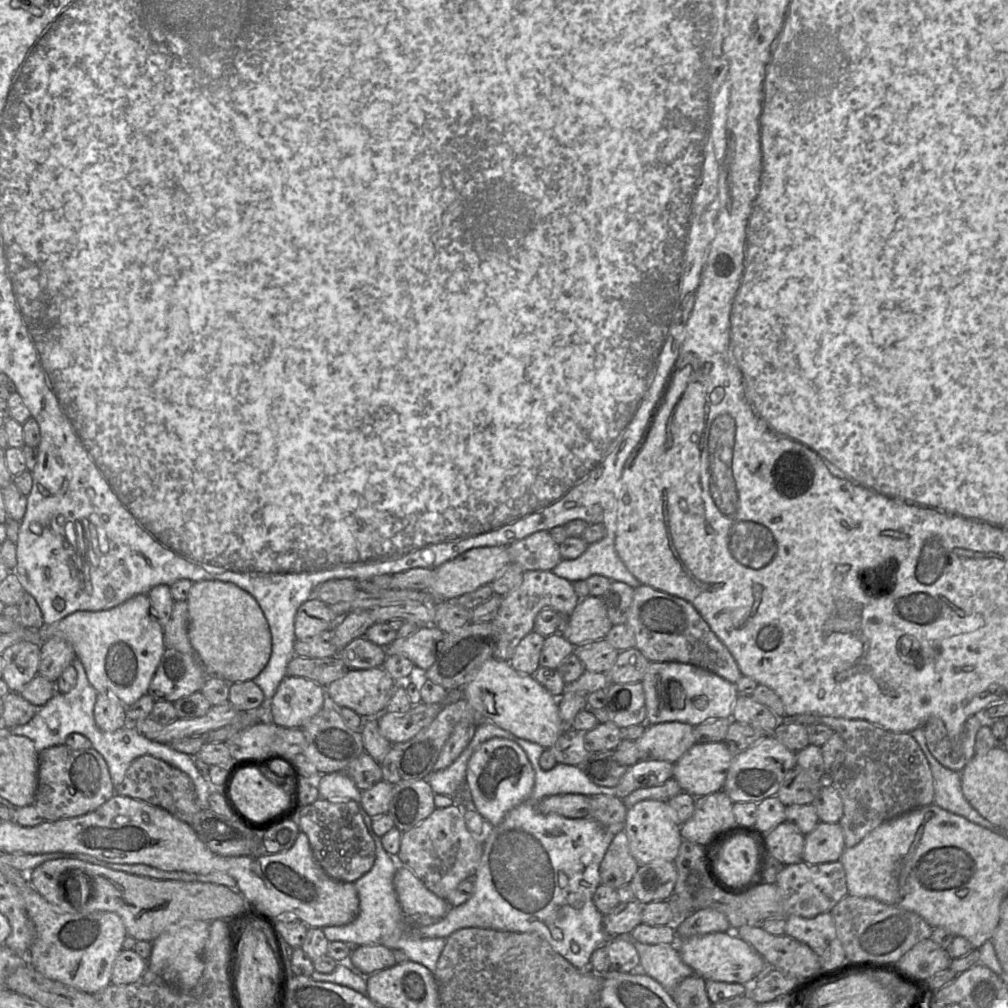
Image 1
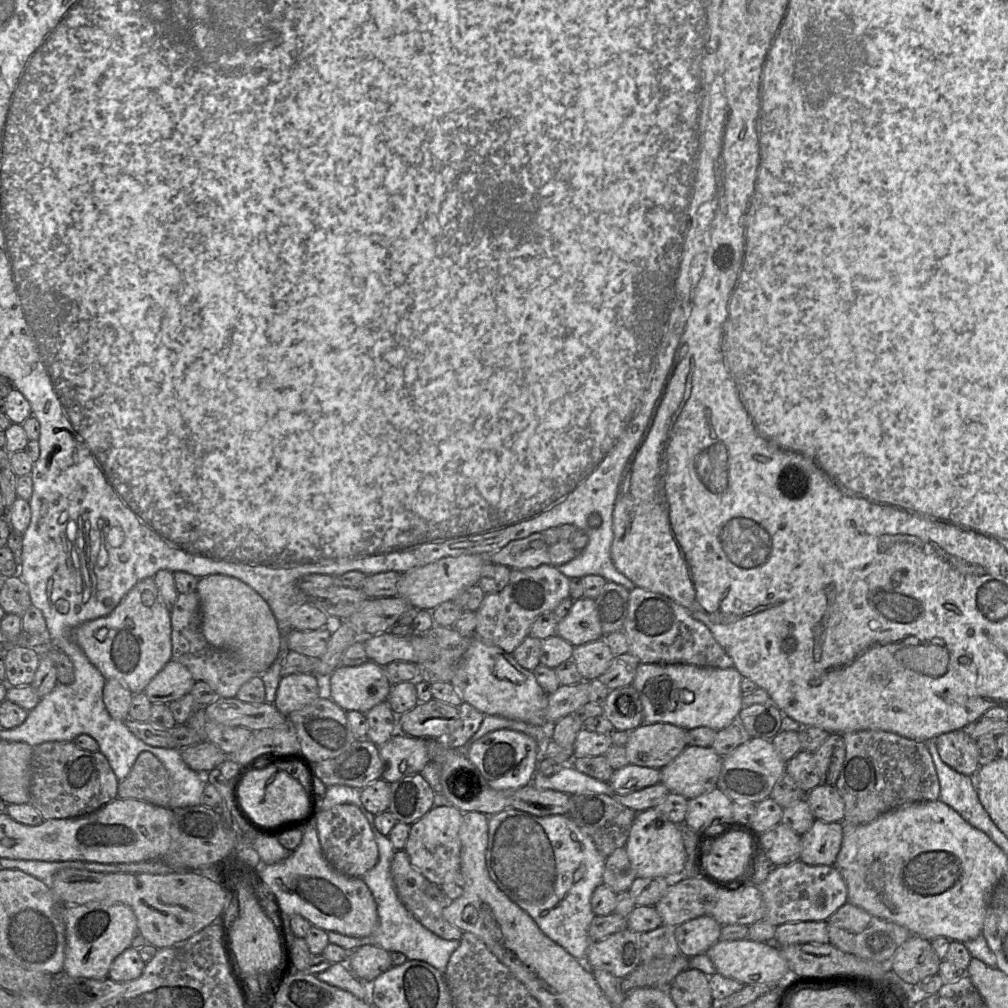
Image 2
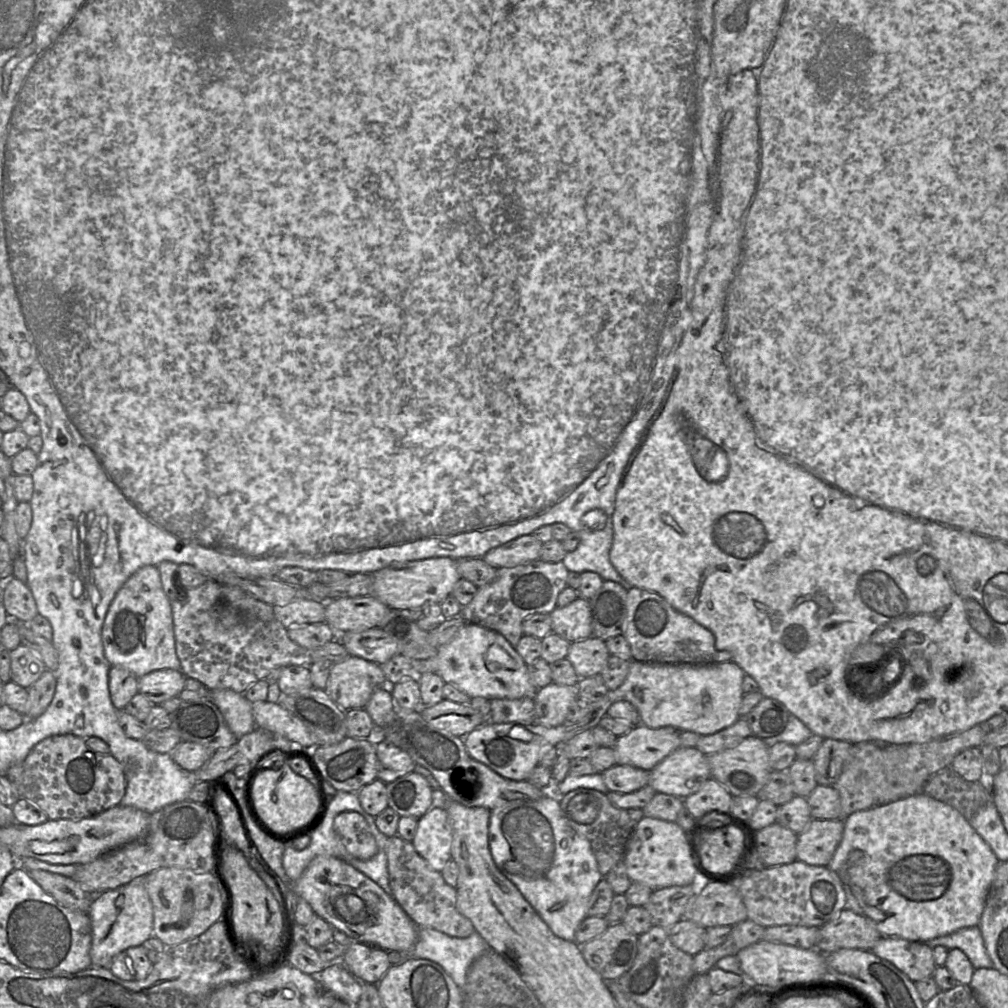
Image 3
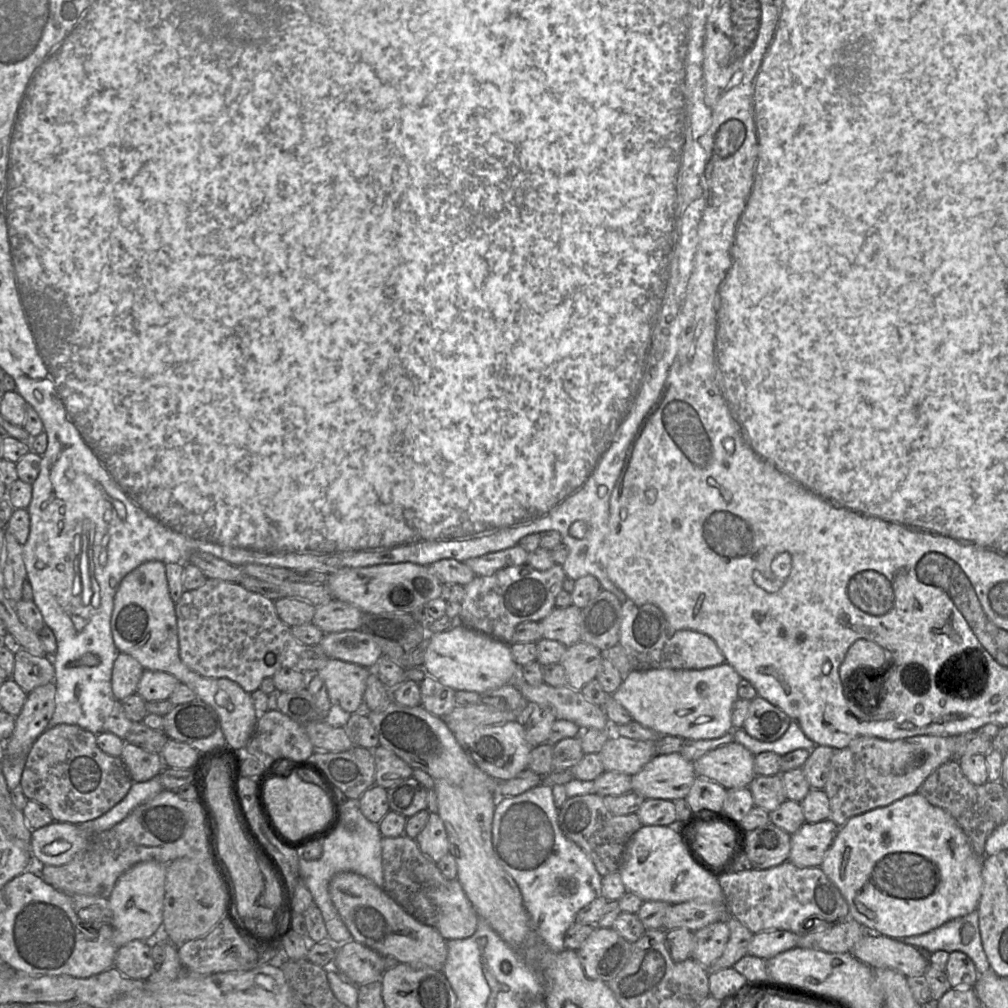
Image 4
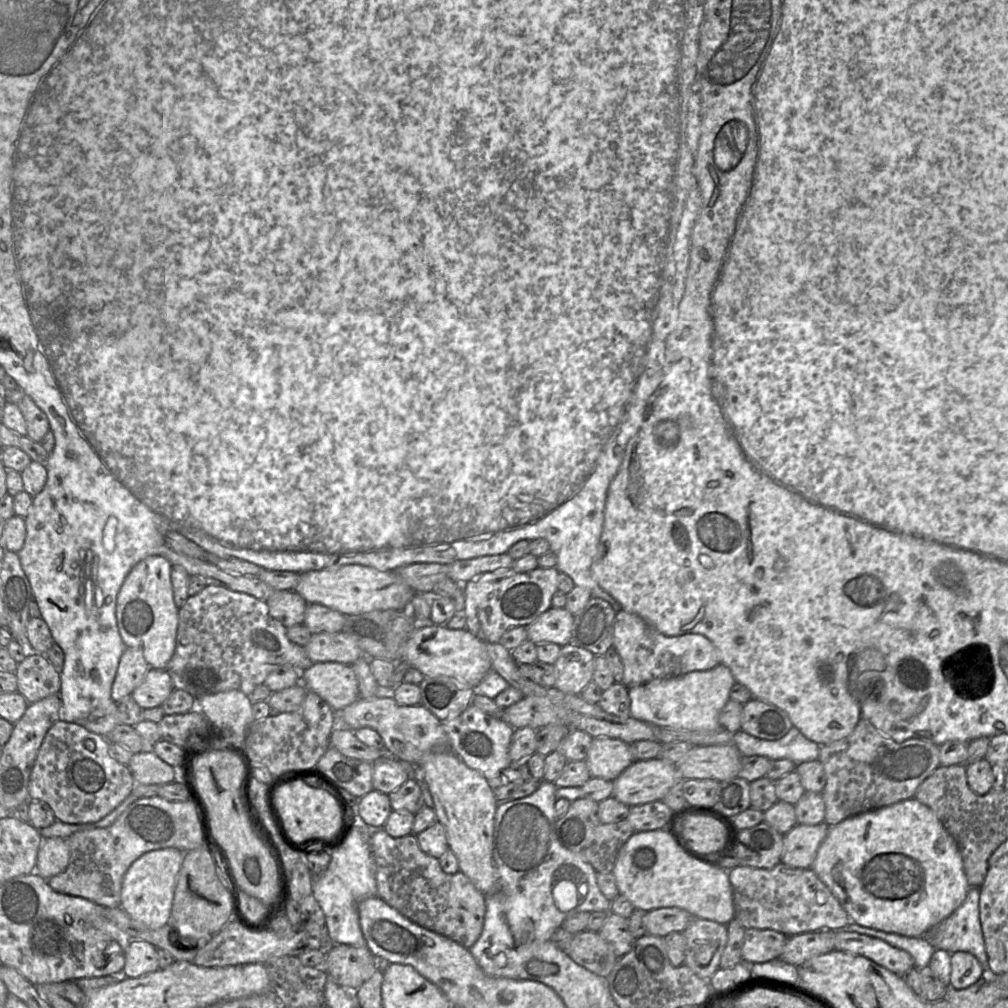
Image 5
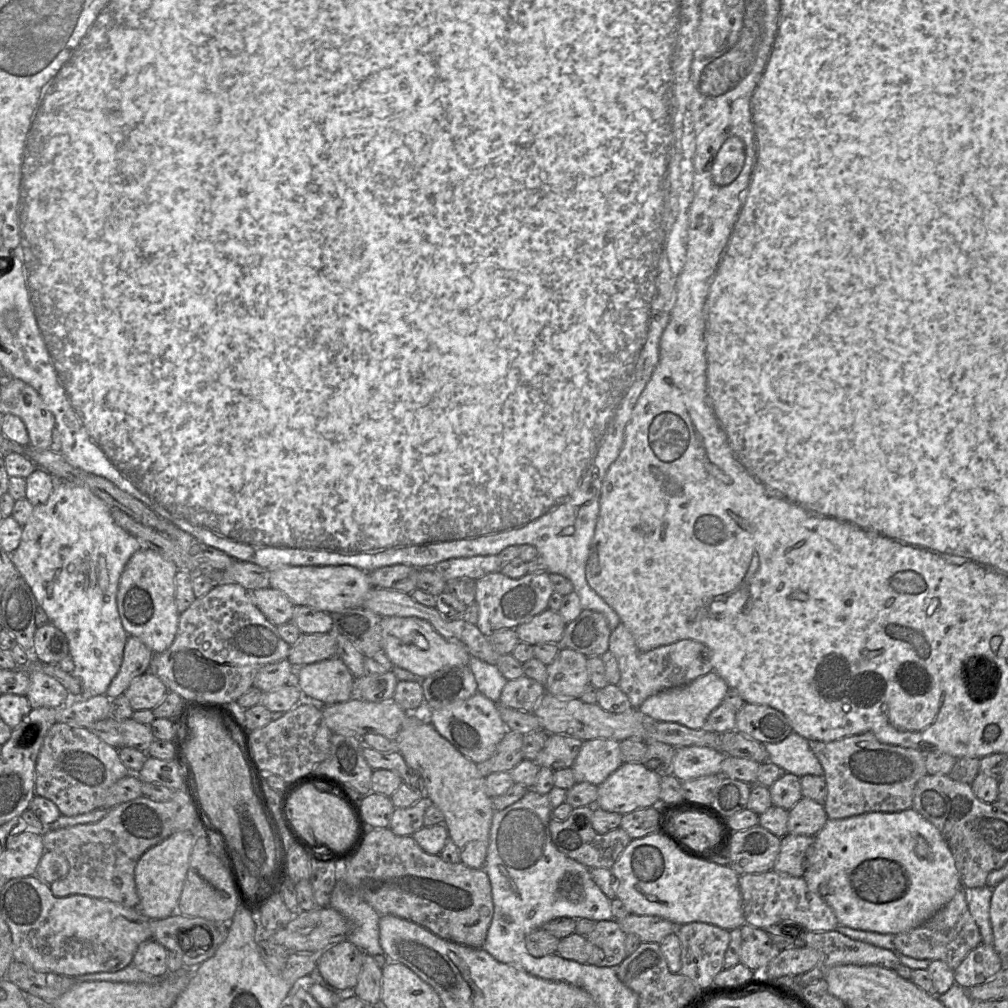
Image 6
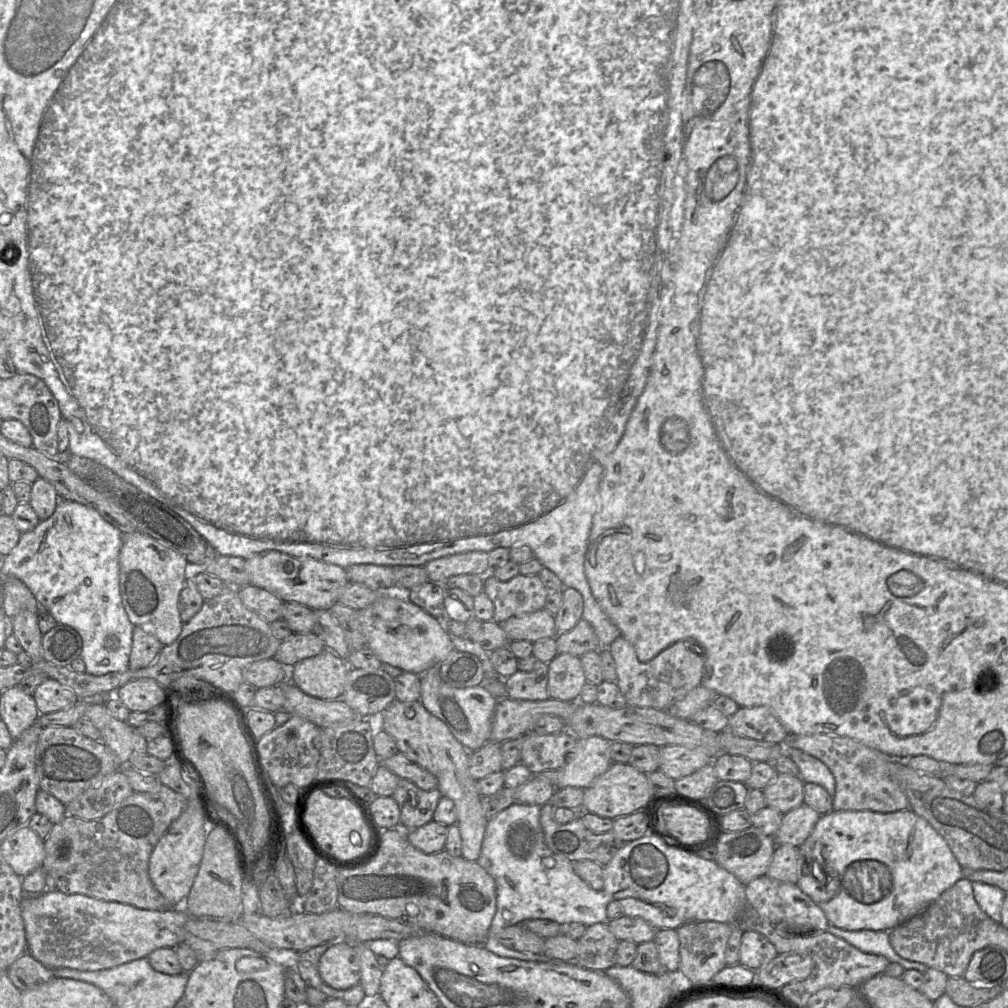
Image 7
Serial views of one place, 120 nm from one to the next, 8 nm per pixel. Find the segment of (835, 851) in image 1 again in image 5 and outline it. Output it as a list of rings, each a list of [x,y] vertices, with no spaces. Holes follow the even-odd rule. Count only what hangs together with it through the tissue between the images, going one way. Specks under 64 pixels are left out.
[[[797,824],[783,837],[781,862],[793,868],[810,868],[816,852],[827,835],[829,825]]]

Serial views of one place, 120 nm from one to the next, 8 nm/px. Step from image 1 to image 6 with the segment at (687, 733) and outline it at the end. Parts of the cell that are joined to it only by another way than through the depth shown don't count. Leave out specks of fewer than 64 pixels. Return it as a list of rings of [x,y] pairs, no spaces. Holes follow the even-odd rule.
[[[596,738],[583,742],[583,745],[571,766],[576,783],[588,782],[596,786],[603,783],[624,762],[620,751],[620,742],[610,739]]]

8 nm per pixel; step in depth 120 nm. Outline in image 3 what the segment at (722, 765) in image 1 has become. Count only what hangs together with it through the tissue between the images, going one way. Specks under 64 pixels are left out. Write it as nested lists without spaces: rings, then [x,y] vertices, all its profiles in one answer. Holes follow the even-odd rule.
[[[680,747],[649,771],[649,782],[656,793],[676,796],[682,800],[697,792],[711,777],[708,756],[696,747]]]

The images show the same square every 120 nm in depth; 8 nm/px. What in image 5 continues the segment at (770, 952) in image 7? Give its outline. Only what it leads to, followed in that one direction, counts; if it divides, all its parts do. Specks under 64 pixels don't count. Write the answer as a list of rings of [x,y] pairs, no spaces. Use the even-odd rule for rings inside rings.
[[[746,929],[742,946],[742,962],[754,964],[780,958],[787,938],[785,934],[772,929]]]

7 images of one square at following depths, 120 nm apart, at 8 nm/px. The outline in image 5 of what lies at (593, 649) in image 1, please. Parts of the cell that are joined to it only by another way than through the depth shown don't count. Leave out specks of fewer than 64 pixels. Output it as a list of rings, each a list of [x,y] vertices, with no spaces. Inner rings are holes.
[[[567,644],[561,647],[553,664],[556,672],[554,687],[566,694],[580,695],[592,681],[595,655],[581,647]]]

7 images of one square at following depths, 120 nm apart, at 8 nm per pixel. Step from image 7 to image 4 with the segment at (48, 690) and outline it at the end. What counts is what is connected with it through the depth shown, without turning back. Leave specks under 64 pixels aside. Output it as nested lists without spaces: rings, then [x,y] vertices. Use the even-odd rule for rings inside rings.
[[[26,649],[14,654],[12,678],[27,694],[39,686],[54,682],[55,669],[52,658],[37,656]]]

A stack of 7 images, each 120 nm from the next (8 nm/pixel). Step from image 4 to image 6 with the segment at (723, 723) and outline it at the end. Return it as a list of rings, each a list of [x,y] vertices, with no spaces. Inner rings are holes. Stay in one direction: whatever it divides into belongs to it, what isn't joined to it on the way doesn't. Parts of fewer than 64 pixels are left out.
[[[711,671],[687,685],[663,690],[648,697],[638,709],[656,721],[674,722],[690,729],[701,729],[705,727],[710,713],[723,702],[728,689],[727,683],[716,672]]]

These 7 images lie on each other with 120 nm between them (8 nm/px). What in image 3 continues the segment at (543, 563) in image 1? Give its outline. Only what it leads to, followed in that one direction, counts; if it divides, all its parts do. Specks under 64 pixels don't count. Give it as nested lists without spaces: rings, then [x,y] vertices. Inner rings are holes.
[[[527,534],[490,550],[482,558],[495,569],[516,567],[540,560],[543,544],[533,535]]]

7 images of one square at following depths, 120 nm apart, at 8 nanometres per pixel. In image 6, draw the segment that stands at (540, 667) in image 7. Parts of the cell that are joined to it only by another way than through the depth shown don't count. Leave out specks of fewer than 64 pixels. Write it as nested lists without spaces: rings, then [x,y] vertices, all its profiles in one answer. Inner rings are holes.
[[[523,675],[506,682],[498,703],[511,709],[532,713],[545,693],[543,684]]]

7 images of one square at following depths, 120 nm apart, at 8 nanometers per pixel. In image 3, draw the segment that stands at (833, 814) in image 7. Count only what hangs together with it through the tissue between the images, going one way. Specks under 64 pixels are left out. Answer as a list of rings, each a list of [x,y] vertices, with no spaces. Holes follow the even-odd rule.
[[[919,792],[845,817],[842,840],[828,867],[843,885],[847,907],[871,921],[882,936],[925,943],[979,925],[999,862],[959,811]]]

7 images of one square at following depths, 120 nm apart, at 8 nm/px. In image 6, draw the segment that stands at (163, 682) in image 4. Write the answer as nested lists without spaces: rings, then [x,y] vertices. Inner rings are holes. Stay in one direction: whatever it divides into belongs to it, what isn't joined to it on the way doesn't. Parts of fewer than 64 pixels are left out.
[[[147,671],[135,678],[123,695],[134,711],[152,711],[168,692],[166,685],[157,676]]]

